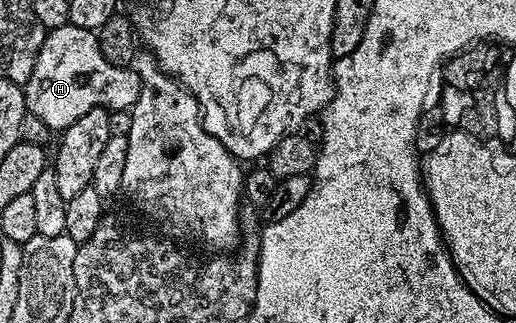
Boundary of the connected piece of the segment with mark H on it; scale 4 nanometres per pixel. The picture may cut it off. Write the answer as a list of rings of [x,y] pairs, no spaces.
[[[65,24],[47,31],[26,89],[26,111],[36,114],[44,126],[61,130],[72,126],[88,110],[105,106],[110,112],[131,109],[140,98],[140,78],[133,67],[117,68],[101,54],[93,31]]]

